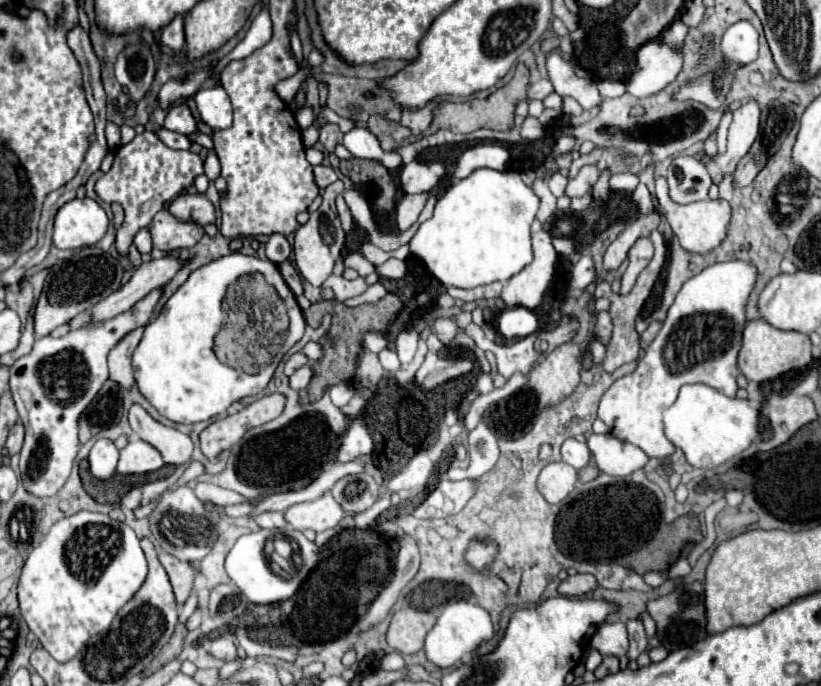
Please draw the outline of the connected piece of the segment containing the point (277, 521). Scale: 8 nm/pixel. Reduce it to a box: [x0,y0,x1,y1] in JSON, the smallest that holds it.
[254,512,286,528]

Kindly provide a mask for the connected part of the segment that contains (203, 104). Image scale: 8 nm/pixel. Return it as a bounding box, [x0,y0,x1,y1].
[194,86,233,128]

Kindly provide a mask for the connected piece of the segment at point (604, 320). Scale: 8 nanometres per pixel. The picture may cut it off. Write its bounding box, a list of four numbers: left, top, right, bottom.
[596,312,612,344]

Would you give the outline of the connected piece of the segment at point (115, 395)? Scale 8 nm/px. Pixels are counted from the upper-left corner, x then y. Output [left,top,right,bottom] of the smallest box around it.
[80,380,122,442]

